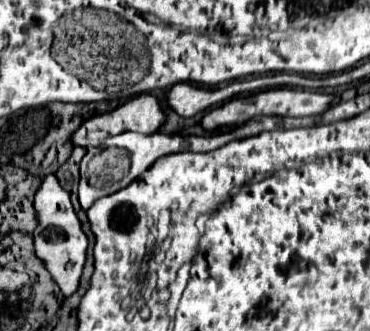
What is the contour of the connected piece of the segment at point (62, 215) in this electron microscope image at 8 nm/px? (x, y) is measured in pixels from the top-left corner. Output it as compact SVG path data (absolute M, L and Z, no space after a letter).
M53 174L43 178L39 190L35 192L33 204L35 204L35 218L37 218L37 228L33 230L35 254L39 260L43 260L45 268L49 270L53 282L59 286L63 296L69 296L79 286L79 276L81 276L81 270L85 264L87 236L81 230L81 224L71 206L69 194L59 186L59 182Z

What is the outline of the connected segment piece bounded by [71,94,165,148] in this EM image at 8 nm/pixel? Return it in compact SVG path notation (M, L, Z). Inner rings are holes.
M139 94L111 112L91 116L89 120L85 120L71 134L71 142L73 142L73 146L89 148L91 142L87 140L87 132L91 132L91 130L99 130L107 136L115 136L115 134L121 134L127 130L141 132L141 134L153 134L159 130L163 120L165 120L165 116L159 108L157 98L151 94Z

